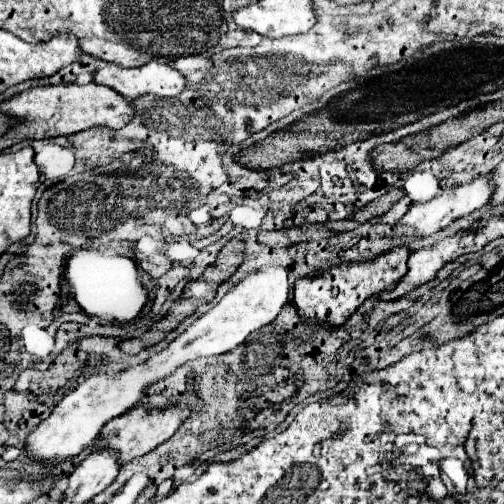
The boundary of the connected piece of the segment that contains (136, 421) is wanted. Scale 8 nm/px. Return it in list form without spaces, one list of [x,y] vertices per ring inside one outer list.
[[[170,404],[166,408],[148,408],[148,406],[134,406],[130,412],[116,416],[102,428],[100,436],[94,442],[94,448],[114,448],[120,454],[120,464],[126,464],[150,450],[154,450],[158,444],[168,440],[180,424],[192,414],[192,410],[186,404]]]

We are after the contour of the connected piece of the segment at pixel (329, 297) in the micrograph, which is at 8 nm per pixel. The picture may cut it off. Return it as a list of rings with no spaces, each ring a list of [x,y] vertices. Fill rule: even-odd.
[[[396,246],[390,252],[384,252],[376,256],[374,260],[366,262],[344,262],[334,266],[324,266],[314,270],[314,274],[302,276],[294,284],[294,304],[302,318],[308,318],[312,322],[324,322],[330,326],[340,326],[344,320],[356,312],[356,308],[372,294],[390,290],[408,270],[408,258],[410,250],[408,246]]]

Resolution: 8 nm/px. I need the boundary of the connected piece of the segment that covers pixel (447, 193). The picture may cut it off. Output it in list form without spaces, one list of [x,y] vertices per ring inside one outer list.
[[[488,172],[488,174],[484,174],[484,176],[478,176],[478,178],[474,178],[472,182],[446,188],[446,190],[442,192],[442,196],[436,196],[434,200],[424,202],[424,204],[414,204],[414,206],[404,214],[404,218],[400,220],[398,232],[400,232],[400,234],[416,234],[416,236],[428,236],[428,234],[432,234],[432,232],[438,232],[438,230],[446,228],[452,220],[456,220],[456,218],[460,218],[460,216],[466,216],[466,214],[474,212],[476,208],[488,204],[488,200],[492,198],[492,194],[494,194],[492,172]]]

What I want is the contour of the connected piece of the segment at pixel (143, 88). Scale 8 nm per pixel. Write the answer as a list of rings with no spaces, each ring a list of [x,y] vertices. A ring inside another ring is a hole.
[[[148,62],[138,68],[122,68],[116,64],[106,64],[94,74],[96,84],[104,84],[116,90],[126,100],[134,100],[142,94],[156,94],[170,98],[182,92],[186,86],[184,76],[166,62]]]

